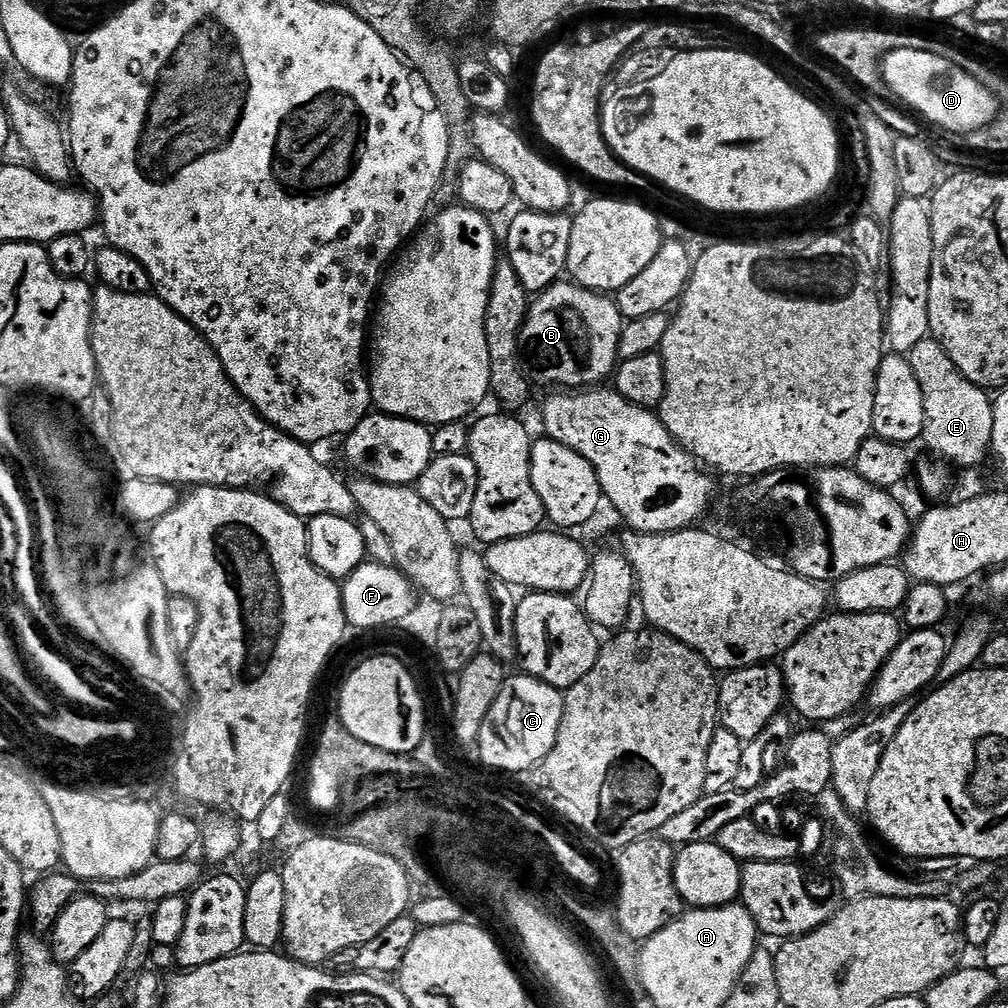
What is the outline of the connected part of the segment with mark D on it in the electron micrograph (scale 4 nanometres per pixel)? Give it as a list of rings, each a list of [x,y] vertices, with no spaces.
[[[896,48],[882,57],[885,85],[904,104],[921,112],[932,124],[945,128],[948,134],[967,134],[988,127],[998,115],[998,101],[991,88],[980,83],[969,72],[953,66],[946,58],[913,48]]]

